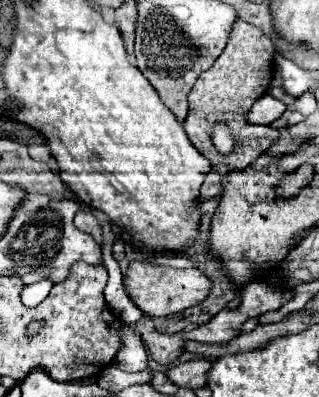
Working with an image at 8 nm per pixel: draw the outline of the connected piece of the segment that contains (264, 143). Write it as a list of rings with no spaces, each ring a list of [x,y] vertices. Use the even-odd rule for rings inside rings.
[[[237,20],[219,62],[215,62],[211,70],[203,72],[189,92],[189,114],[183,126],[191,144],[213,162],[213,168],[225,166],[225,172],[233,172],[237,170],[237,164],[251,164],[263,150],[269,148],[269,144],[277,142],[279,130],[273,130],[271,126],[249,126],[245,122],[253,102],[269,90],[269,82],[273,78],[273,56],[273,42],[253,24]],[[217,122],[225,122],[235,134],[235,152],[229,156],[219,154],[211,144],[211,126]]]

